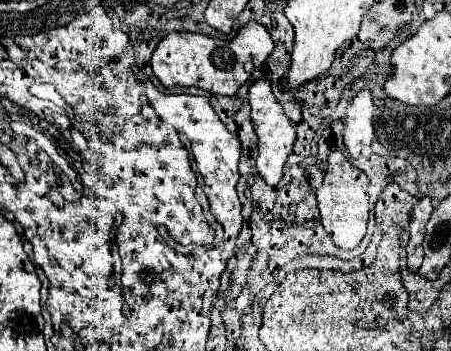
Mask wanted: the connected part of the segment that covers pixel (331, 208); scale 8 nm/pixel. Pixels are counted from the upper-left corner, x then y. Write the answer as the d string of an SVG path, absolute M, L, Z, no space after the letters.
M332 152L328 158L328 170L324 174L324 180L316 188L316 200L318 200L318 210L320 210L320 222L324 230L330 234L332 242L344 250L356 248L366 234L368 212L370 212L368 176L362 170L354 168L344 158L342 152Z

